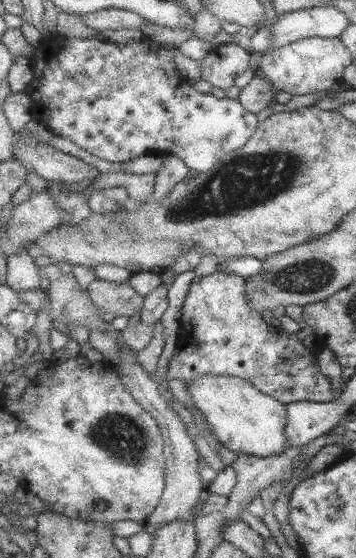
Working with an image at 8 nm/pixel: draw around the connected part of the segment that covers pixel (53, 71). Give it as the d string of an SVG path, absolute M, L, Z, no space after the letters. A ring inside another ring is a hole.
M143 38L142 44L94 44L90 40L68 40L74 44L62 44L56 54L36 54L34 82L28 93L33 106L46 118L54 135L70 138L76 145L95 157L111 163L127 163L132 159L164 150L186 162L193 173L208 172L228 153L241 149L258 130L260 122L256 113L246 110L239 99L216 96L193 88L176 66L174 52L179 47L161 45Z

